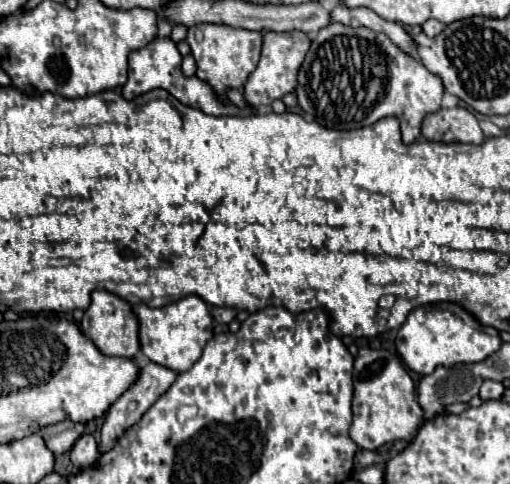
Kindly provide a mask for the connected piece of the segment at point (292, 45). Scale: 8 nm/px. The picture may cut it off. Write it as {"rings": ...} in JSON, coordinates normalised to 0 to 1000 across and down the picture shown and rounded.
{"rings":[[[573,62],[573,66],[522,66],[518,91],[514,91],[514,116],[502,136],[502,145],[486,157],[486,169],[478,174],[478,202],[490,215],[490,223],[529,219],[541,202],[553,202],[557,194],[573,190],[580,182],[580,149],[608,99],[608,83],[596,66]]]}

